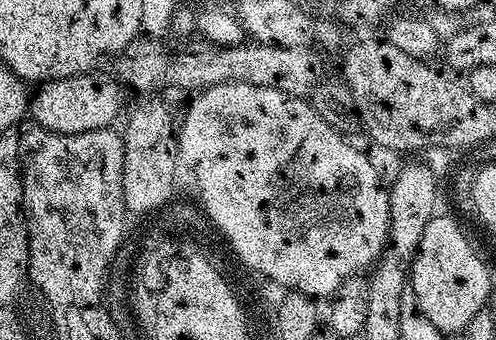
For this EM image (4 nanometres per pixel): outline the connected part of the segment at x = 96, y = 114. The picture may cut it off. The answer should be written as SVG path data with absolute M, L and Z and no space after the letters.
M99 73L48 79L47 82L38 84L36 91L39 92L36 95L34 92L29 99L30 118L37 125L62 135L108 130L123 107L125 88L118 78L110 74L95 74Z

